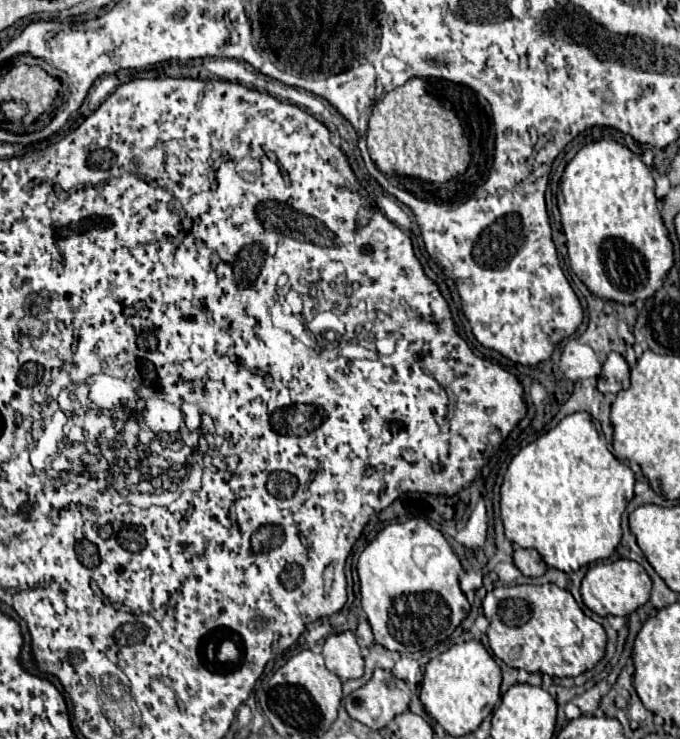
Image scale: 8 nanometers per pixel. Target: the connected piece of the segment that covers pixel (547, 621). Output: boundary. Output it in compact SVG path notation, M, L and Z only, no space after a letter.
M556 584L494 588L484 598L484 614L490 620L488 640L492 652L512 668L524 668L526 672L540 672L548 676L578 676L590 670L604 656L606 650L604 628L582 612L568 590L562 590Z

